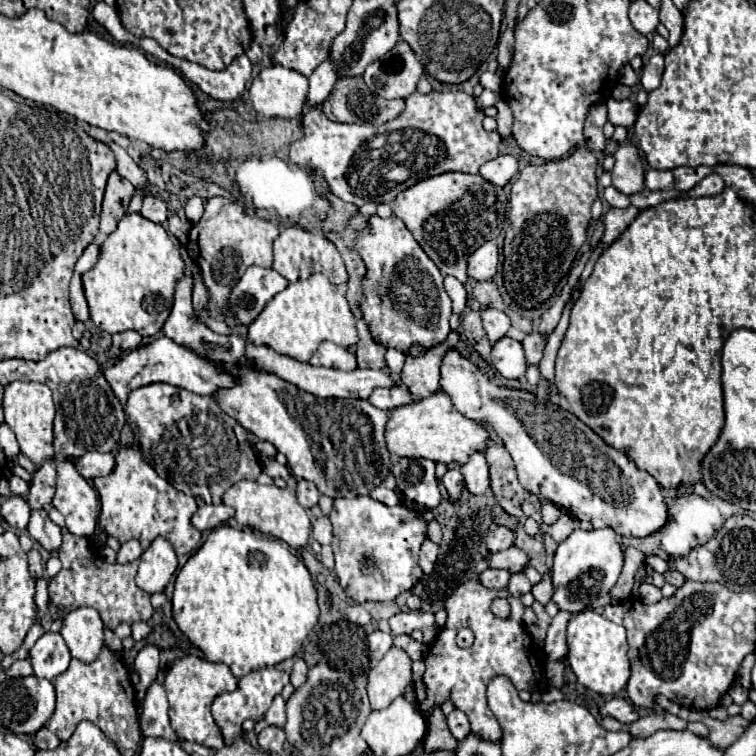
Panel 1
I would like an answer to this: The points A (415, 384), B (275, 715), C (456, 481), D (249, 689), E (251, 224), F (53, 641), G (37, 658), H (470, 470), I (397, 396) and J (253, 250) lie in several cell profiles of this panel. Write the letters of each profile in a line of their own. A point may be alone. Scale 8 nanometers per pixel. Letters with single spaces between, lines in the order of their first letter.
A
B
C
D
E J
F G
H
I

